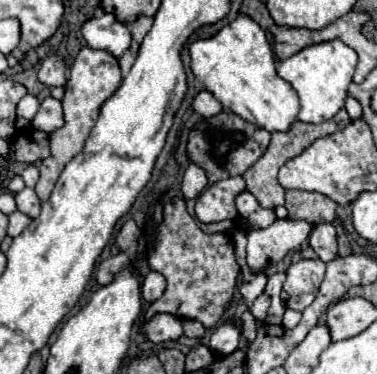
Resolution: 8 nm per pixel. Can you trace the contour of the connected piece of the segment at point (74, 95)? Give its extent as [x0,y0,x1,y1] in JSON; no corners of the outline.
[35,47,121,201]

